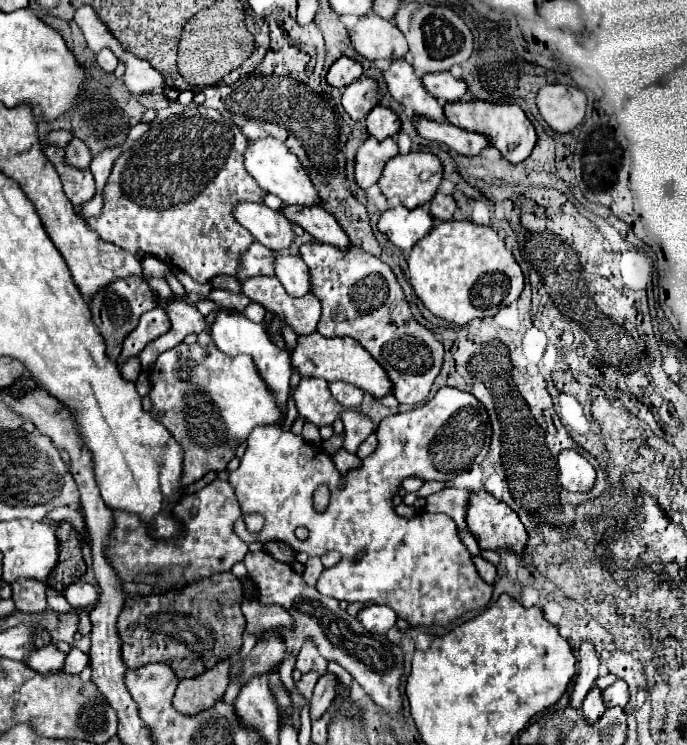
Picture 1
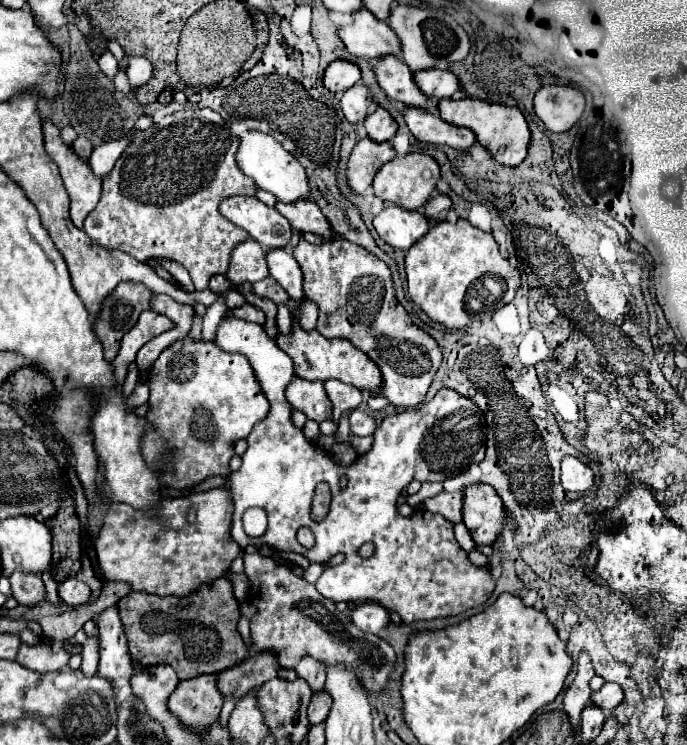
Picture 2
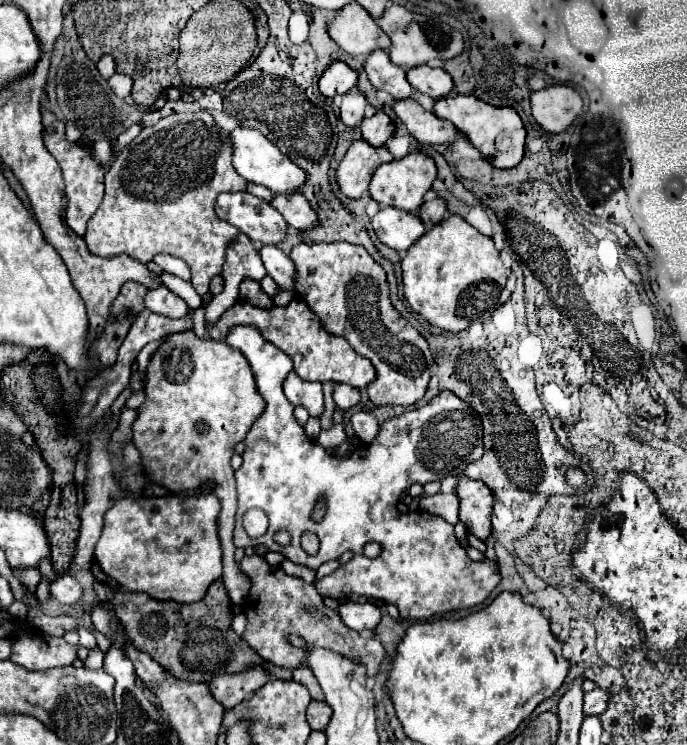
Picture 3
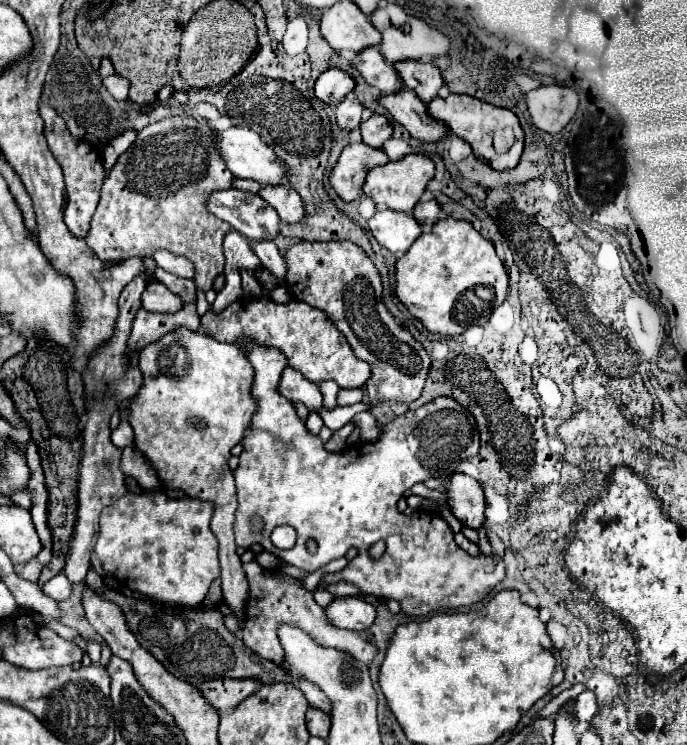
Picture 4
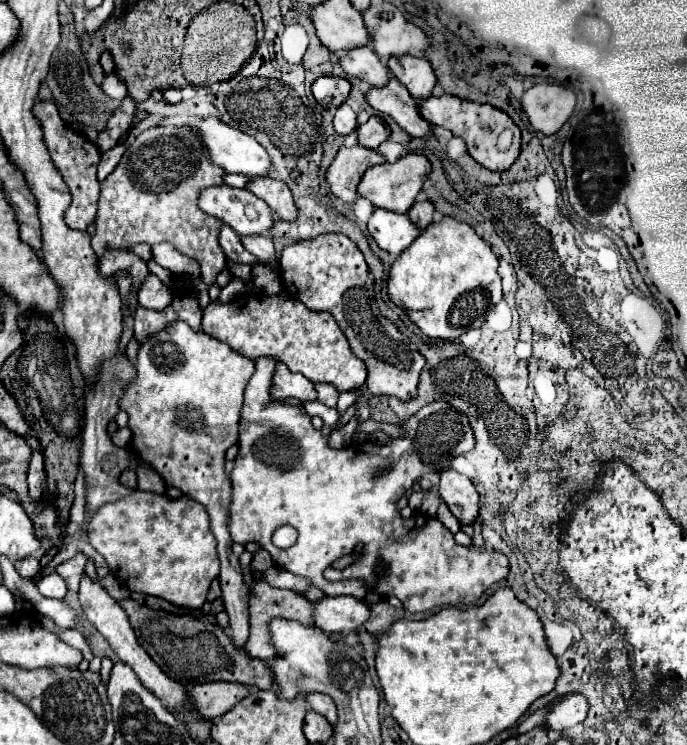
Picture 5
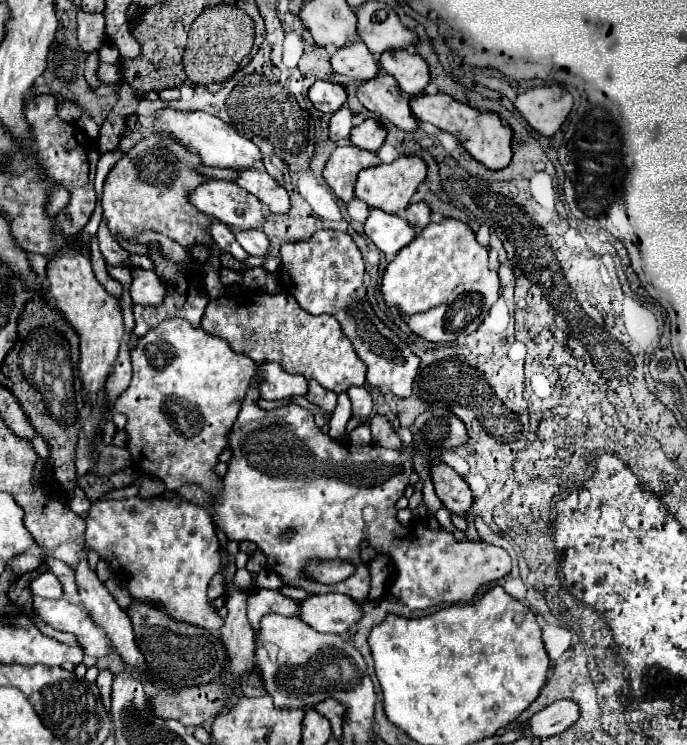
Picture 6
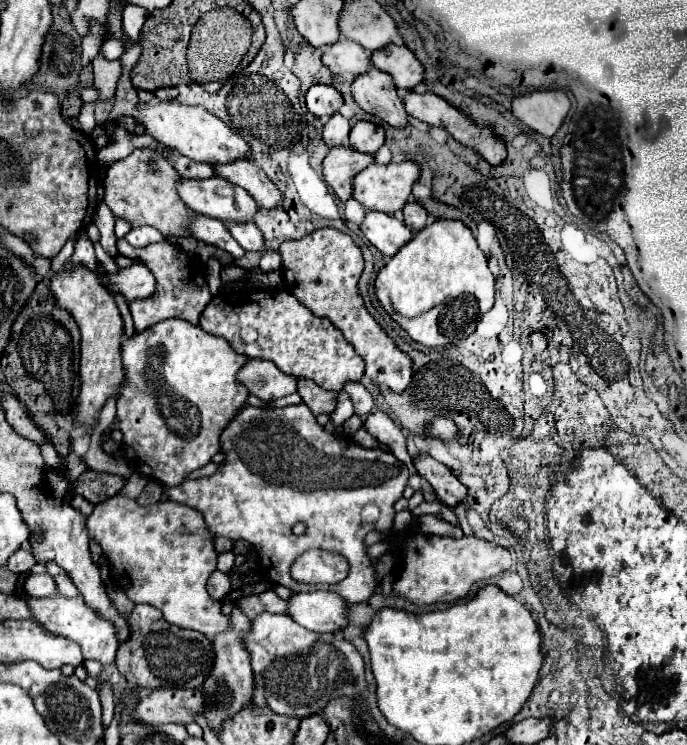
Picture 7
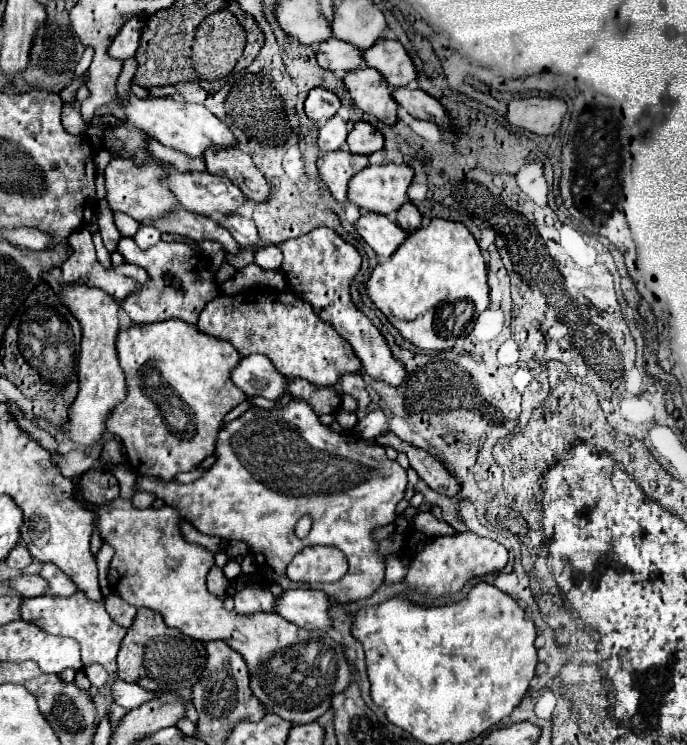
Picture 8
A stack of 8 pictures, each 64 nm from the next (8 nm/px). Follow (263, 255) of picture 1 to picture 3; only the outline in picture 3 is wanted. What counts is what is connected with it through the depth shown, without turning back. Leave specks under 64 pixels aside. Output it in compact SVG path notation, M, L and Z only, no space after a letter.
M236 236L226 248L226 264L222 270L224 290L206 306L206 320L218 320L224 310L228 310L238 300L238 286L244 278L262 280L264 276L266 268L260 260L258 248L248 240L248 236Z

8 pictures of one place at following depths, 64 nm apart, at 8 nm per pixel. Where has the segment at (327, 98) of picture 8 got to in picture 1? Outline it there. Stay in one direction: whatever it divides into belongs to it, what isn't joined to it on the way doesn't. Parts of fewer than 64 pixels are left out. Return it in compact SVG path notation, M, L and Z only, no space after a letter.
M342 56L330 66L330 70L326 74L326 82L334 88L346 88L348 84L358 80L360 76L362 76L362 66L354 60Z

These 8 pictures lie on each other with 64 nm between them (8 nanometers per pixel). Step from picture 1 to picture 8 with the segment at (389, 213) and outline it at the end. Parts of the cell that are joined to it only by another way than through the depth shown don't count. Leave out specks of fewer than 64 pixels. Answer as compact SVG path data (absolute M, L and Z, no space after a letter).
M366 212L354 224L358 236L378 254L378 258L390 258L394 250L406 240L406 232L386 216Z

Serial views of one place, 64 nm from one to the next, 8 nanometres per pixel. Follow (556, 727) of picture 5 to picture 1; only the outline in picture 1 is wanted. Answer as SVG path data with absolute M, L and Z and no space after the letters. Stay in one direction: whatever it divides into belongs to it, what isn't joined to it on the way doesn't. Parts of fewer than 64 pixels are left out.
M616 680L612 686L602 690L602 698L604 698L606 708L624 706L624 704L628 704L628 698L630 698L628 696L628 686L624 684L624 680Z

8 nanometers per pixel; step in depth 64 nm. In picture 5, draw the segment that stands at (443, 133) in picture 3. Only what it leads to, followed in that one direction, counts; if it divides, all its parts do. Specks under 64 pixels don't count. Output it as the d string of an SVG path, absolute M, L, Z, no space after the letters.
M390 78L384 86L372 86L366 92L366 102L376 112L390 116L410 136L422 138L430 132L430 124L420 116L418 104L396 78Z

